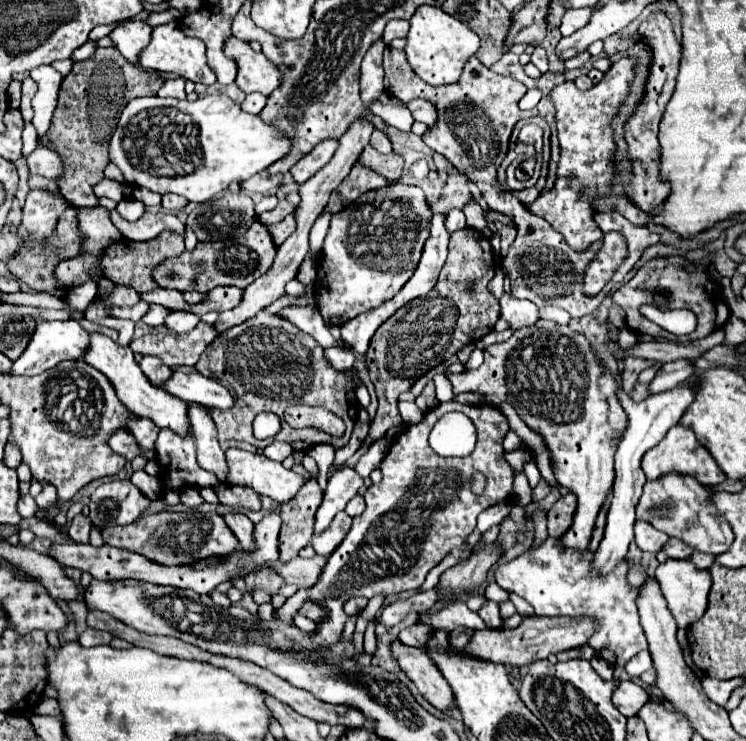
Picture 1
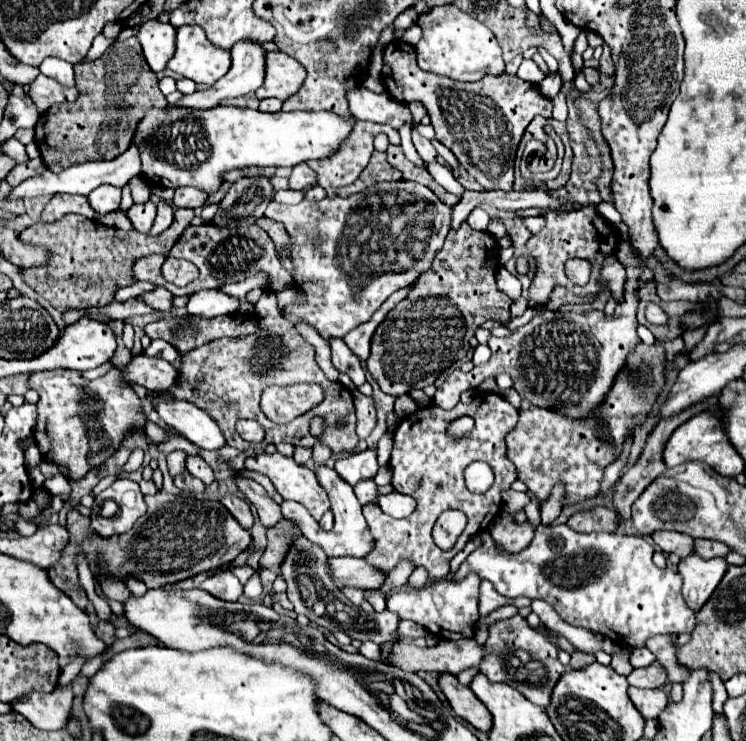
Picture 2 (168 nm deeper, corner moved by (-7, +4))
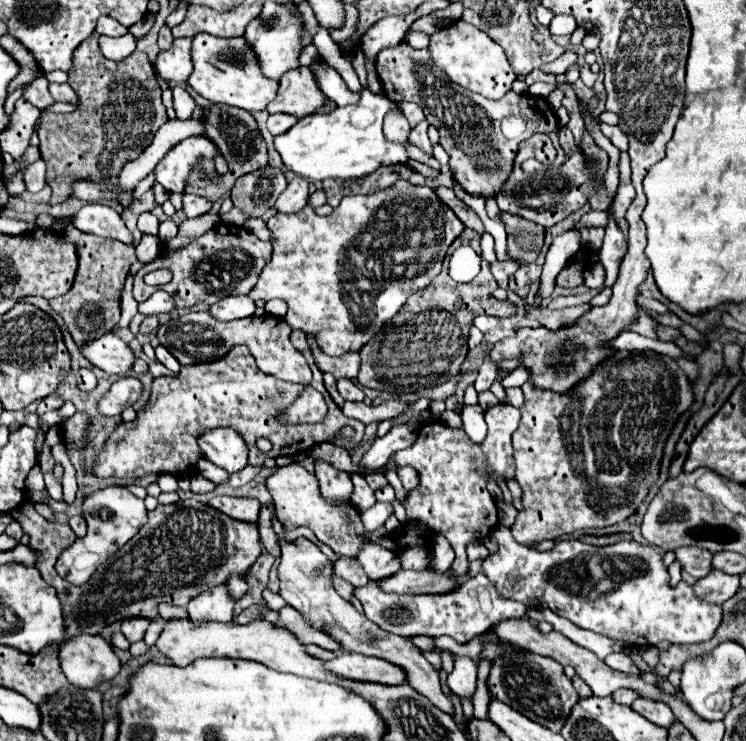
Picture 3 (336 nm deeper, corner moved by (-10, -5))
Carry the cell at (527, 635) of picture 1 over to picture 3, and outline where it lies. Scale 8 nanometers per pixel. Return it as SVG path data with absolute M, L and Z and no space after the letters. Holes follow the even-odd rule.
M338 653L334 661L326 663L326 667L330 671L336 671L336 675L342 675L354 681L372 681L372 683L384 683L384 685L406 683L406 671L402 667L396 667L394 663L388 663L378 657Z

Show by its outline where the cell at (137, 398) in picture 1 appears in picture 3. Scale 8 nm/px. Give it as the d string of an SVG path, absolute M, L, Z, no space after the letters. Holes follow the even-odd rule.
M208 429L198 437L198 445L204 459L226 469L228 473L236 473L248 465L248 447L234 429Z

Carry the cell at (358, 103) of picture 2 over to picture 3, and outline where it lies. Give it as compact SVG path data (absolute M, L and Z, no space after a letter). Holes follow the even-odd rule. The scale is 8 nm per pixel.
M312 63L310 69L312 69L314 75L320 79L320 89L324 91L324 95L330 97L332 101L336 101L338 107L354 105L354 103L358 101L360 95L348 89L348 85L344 83L344 79L340 77L338 71L324 67L324 63Z

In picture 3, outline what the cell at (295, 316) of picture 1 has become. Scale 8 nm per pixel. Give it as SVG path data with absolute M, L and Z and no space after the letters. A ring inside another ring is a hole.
M346 377L338 379L338 391L346 401L362 401L364 399L362 389L352 379L346 379Z

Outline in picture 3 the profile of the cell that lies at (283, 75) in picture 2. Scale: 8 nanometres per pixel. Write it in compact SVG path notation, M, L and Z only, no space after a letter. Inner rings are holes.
M296 67L282 75L276 99L266 107L268 113L290 113L304 117L316 111L324 103L322 91L314 83L314 75L308 67Z

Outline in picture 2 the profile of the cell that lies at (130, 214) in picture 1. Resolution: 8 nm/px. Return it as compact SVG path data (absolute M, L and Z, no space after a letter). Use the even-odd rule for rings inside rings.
M151 200L145 202L145 204L133 204L127 212L133 228L137 232L143 232L143 234L151 230L151 226L155 222L155 214L157 214L157 206Z

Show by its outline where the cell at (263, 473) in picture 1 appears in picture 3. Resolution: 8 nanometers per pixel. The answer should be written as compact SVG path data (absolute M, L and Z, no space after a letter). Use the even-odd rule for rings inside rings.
M290 463L290 465L278 467L266 479L266 489L268 489L268 493L274 499L274 507L276 507L278 519L288 529L294 529L294 527L300 527L300 525L310 527L316 533L318 541L326 543L334 553L354 557L358 547L360 547L360 535L364 535L366 539L374 539L380 545L390 547L390 551L392 551L392 537L386 531L386 527L380 527L374 533L366 533L364 525L360 521L360 515L354 509L348 509L348 515L342 515L344 513L342 507L338 507L338 511L336 511L336 507L332 507L330 503L324 503L324 499L320 499L318 487L316 487L316 477L312 473L308 473L300 463Z

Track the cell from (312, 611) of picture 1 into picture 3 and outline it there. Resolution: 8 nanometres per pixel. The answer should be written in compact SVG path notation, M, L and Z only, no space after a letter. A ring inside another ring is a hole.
M300 537L292 543L288 543L286 539L278 539L278 543L282 549L280 565L278 565L278 579L280 579L278 593L290 607L300 611L302 617L308 619L308 623L312 627L316 627L316 629L324 631L326 635L330 635L332 639L336 639L344 653L372 655L372 657L386 659L398 667L404 667L404 671L408 675L408 683L416 691L426 695L436 707L440 707L442 711L452 715L452 701L440 689L438 671L424 659L424 655L420 651L416 651L412 637L402 637L402 635L384 631L382 627L372 623L364 613L356 611L356 607L352 603L344 601L334 591L334 585L332 585L332 577L334 577L332 561L312 541Z

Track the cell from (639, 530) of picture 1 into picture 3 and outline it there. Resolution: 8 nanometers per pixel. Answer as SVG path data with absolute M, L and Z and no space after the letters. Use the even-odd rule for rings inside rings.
M678 547L674 549L676 559L680 561L682 569L688 571L692 577L700 579L710 571L710 561L712 561L712 553L700 547Z

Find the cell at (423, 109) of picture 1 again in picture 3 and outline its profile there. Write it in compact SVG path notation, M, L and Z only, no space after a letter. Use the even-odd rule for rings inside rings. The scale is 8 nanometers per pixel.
M400 103L400 109L404 111L410 127L416 127L420 121L424 121L424 111L416 103Z

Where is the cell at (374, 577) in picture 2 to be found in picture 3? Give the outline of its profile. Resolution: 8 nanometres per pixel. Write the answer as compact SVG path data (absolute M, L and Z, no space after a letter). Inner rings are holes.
M398 571L386 579L376 581L378 587L386 593L398 595L418 595L418 593L440 593L448 591L448 587L456 587L456 579L448 573L434 571Z

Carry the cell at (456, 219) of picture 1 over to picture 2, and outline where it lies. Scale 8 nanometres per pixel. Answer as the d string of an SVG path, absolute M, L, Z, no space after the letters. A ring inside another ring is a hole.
M475 208L475 210L469 214L467 222L469 222L471 228L485 232L485 230L487 230L487 224L489 224L489 214L487 214L483 208Z

